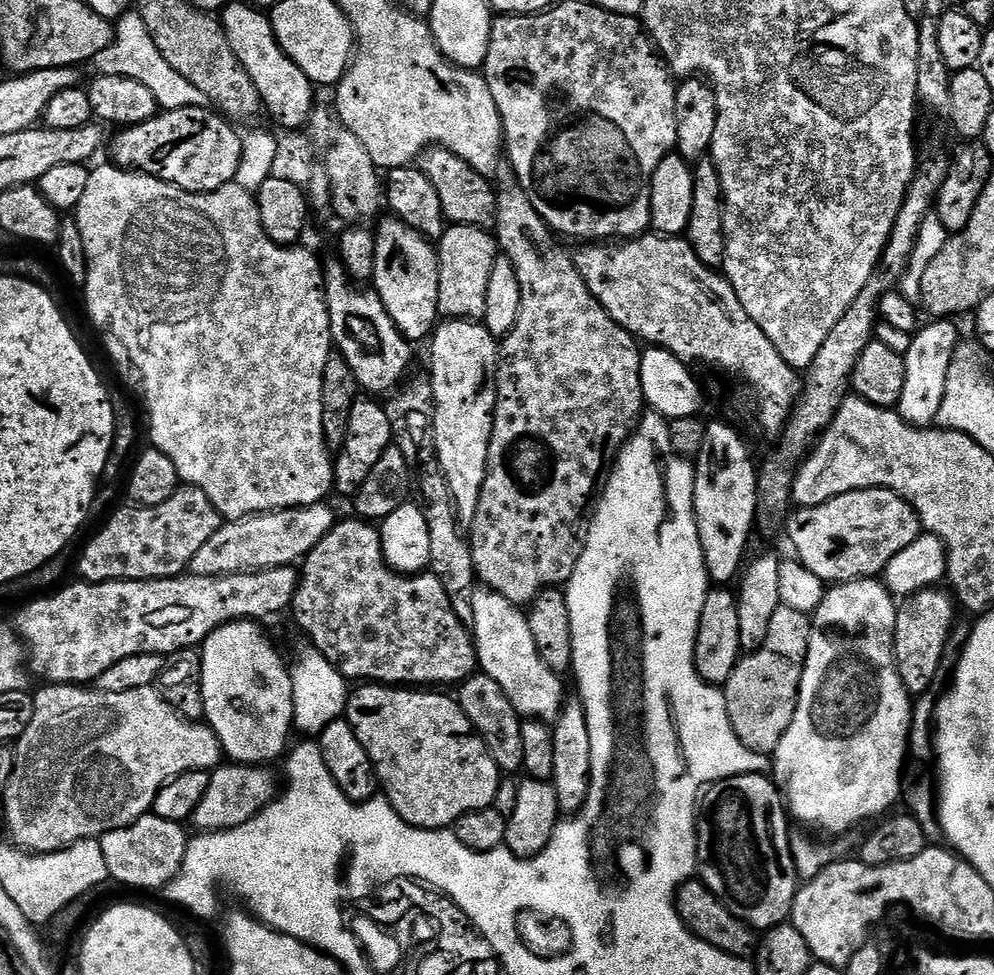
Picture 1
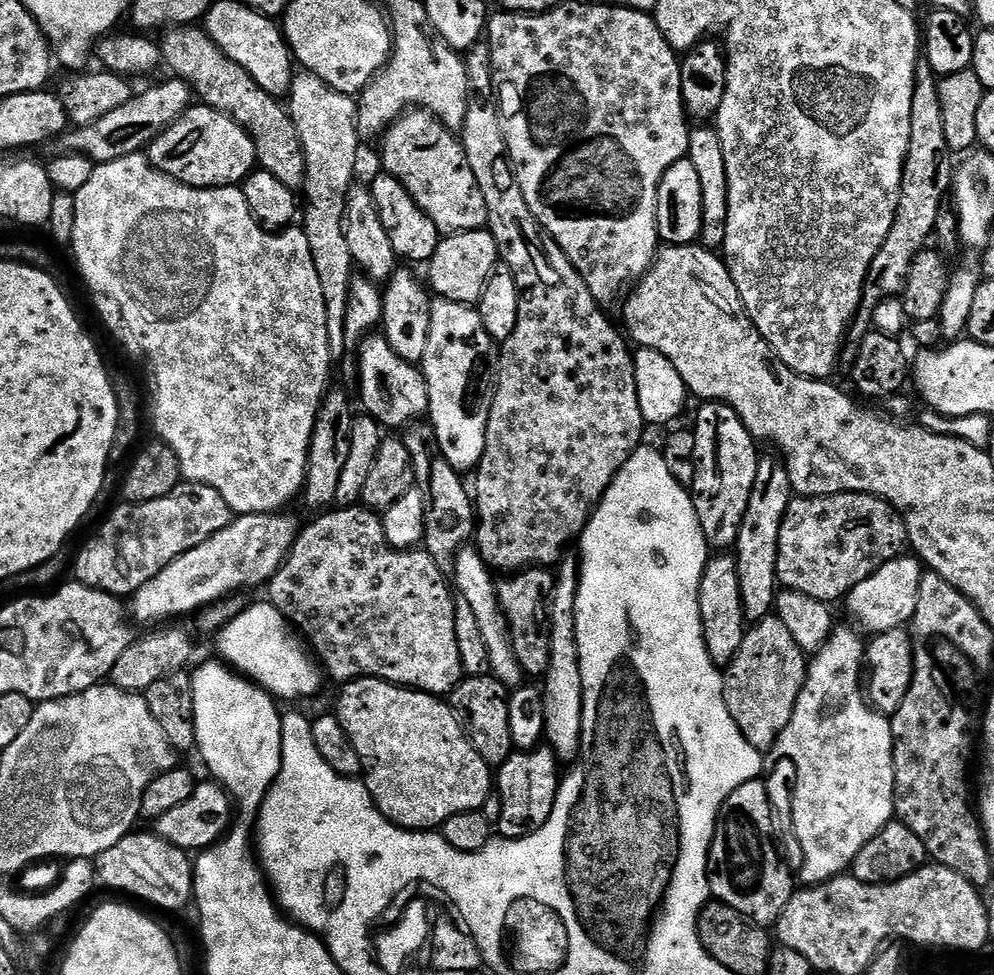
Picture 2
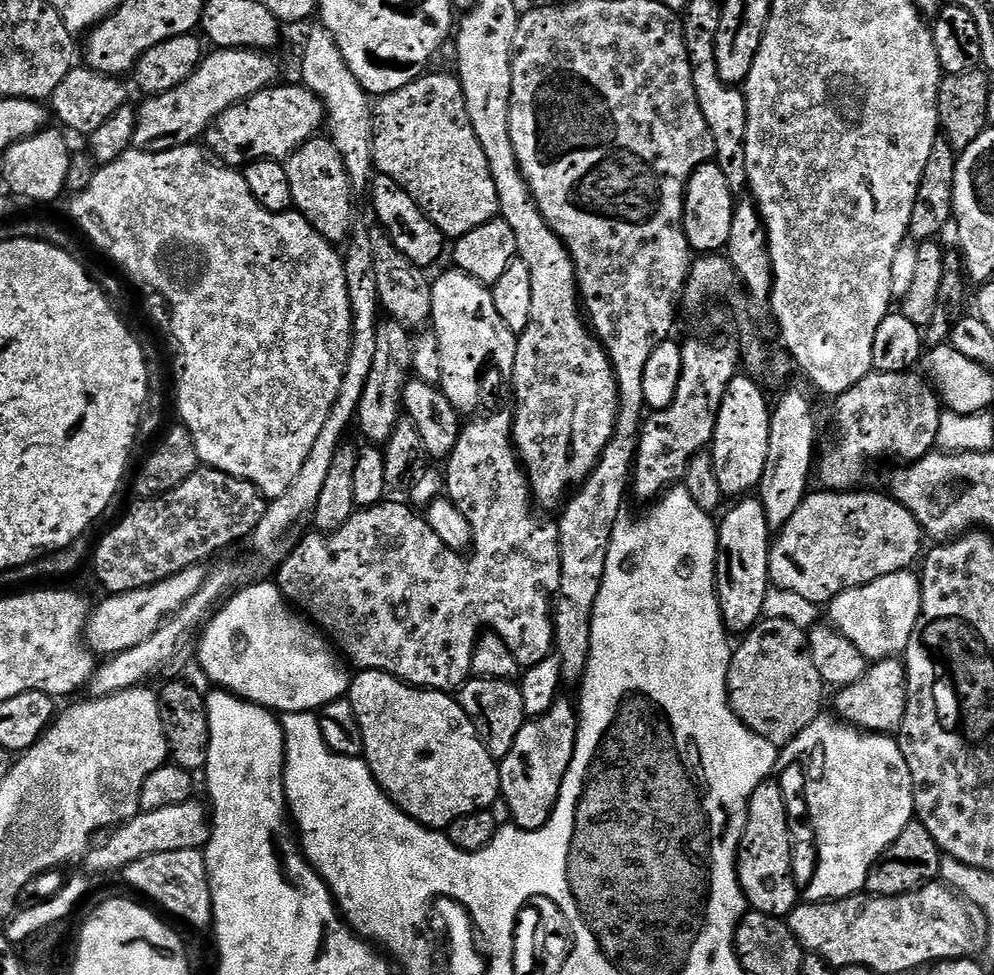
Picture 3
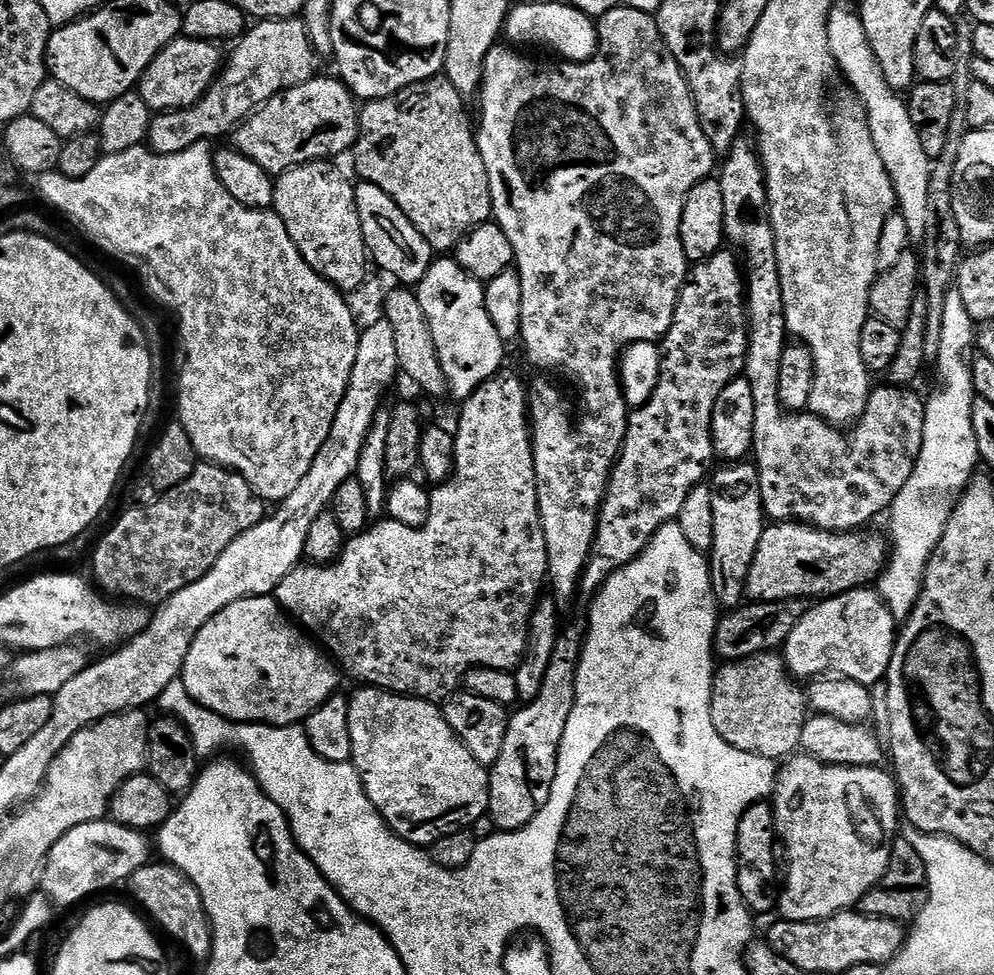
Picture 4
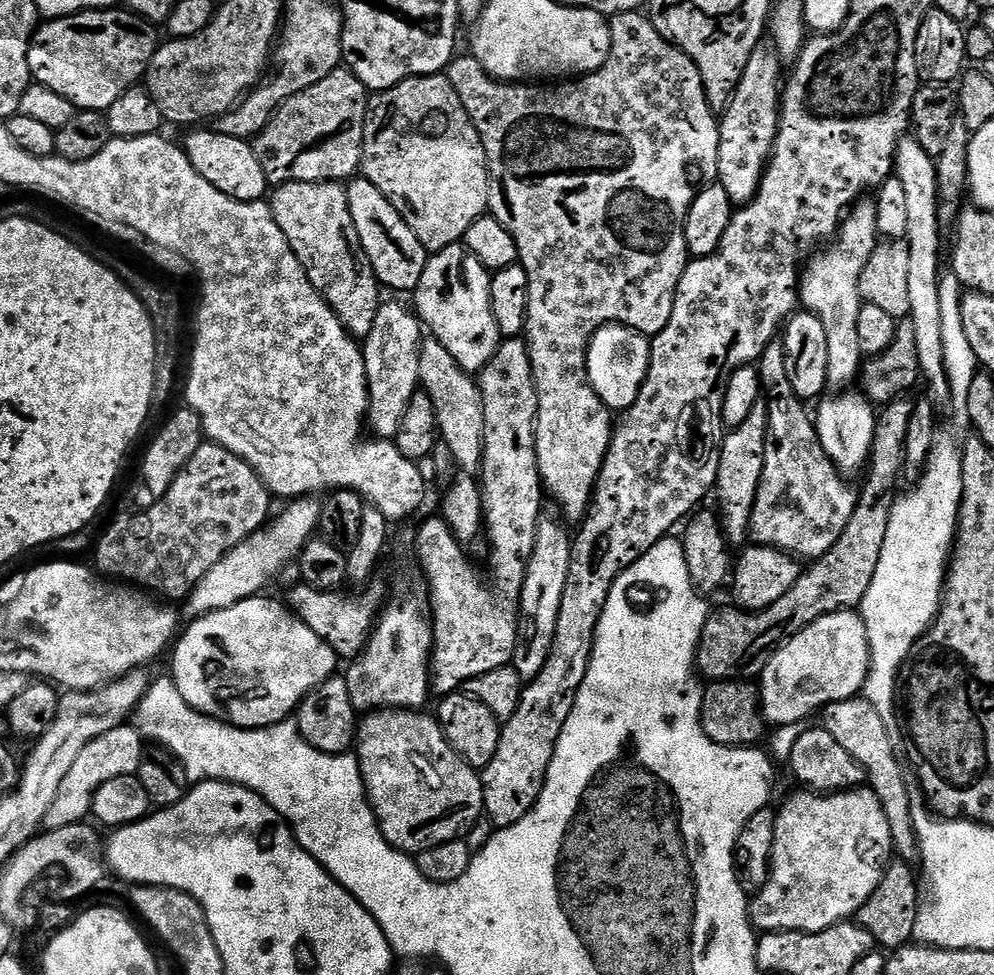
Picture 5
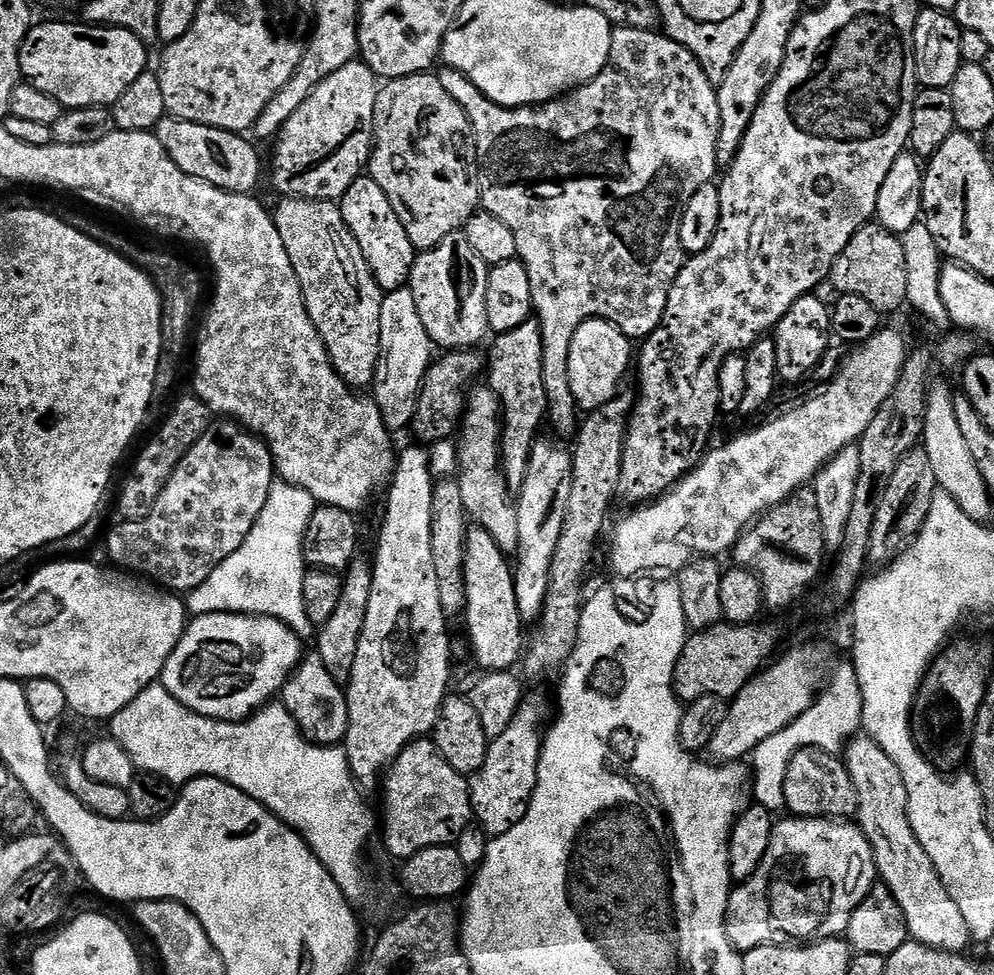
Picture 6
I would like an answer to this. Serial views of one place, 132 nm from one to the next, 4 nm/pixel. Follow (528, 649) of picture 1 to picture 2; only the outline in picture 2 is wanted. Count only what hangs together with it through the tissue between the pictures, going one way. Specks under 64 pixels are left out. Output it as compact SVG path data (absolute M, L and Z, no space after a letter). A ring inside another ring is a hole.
M465 546L456 554L456 564L451 570L451 577L454 580L455 591L470 605L470 610L477 619L478 630L485 639L486 650L489 651L491 675L496 680L506 685L509 690L515 690L523 685L524 675L518 663L516 655L513 652L510 629L508 627L508 618L503 608L500 607L498 595L496 593L496 580L491 569L481 558L480 552L474 546ZM492 576L493 578L492 578ZM457 588L457 589L456 589Z

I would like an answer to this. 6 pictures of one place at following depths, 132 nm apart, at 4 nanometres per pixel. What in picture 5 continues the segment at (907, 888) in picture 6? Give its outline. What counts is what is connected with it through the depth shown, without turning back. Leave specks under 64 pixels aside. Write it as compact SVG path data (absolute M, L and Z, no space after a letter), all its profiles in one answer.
M852 697L851 700L828 704L822 710L822 726L830 734L834 734L834 742L846 749L846 754L854 758L864 767L867 787L880 799L886 818L890 822L890 834L895 851L905 861L917 859L918 845L916 831L912 826L913 797L908 797L908 784L904 781L904 772L896 761L896 752L892 749L892 740L888 737L889 725L882 722L878 710L863 697Z

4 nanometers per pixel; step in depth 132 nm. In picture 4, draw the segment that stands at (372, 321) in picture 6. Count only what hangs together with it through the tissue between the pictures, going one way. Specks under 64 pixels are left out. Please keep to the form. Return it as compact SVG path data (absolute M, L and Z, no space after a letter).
M315 160L309 164L295 164L290 170L279 173L274 180L276 189L272 208L282 218L294 246L298 246L302 258L306 258L308 265L319 276L329 280L335 288L347 294L362 286L364 280L369 278L370 257L362 234L362 222L358 218L353 181L348 181L334 165L335 163L327 160Z

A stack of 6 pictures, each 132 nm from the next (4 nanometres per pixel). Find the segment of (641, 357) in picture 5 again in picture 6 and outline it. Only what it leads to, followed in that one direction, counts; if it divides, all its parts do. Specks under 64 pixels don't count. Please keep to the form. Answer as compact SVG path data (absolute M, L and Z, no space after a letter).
M587 320L578 326L568 351L569 378L576 403L585 413L612 400L621 391L620 383L623 382L628 367L631 364L633 367L634 364L632 347L633 341L605 320Z

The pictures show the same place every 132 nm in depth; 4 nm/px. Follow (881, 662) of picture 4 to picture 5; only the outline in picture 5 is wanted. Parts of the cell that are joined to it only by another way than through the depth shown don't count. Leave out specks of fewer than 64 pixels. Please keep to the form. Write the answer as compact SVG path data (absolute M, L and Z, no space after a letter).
M856 610L831 612L785 640L768 659L758 677L760 711L773 726L807 721L811 712L819 713L828 704L859 697L867 677L868 635L863 618Z

